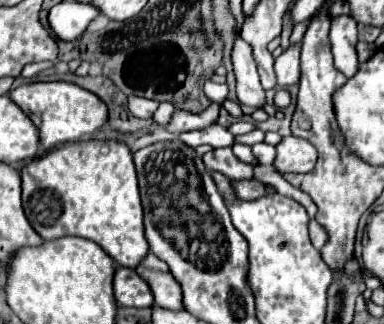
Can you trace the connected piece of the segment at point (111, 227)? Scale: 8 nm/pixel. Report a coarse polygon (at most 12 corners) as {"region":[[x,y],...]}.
{"region":[[77,140],[21,170],[43,240],[135,268],[149,244],[131,150]]}

